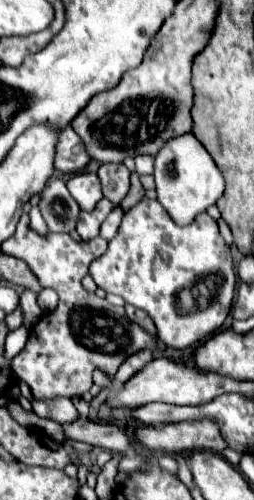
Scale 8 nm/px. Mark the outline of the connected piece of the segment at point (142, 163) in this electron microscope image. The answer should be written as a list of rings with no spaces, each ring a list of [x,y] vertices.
[[[138,156],[136,160],[136,172],[142,176],[142,174],[152,174],[154,170],[154,158],[152,156]]]

